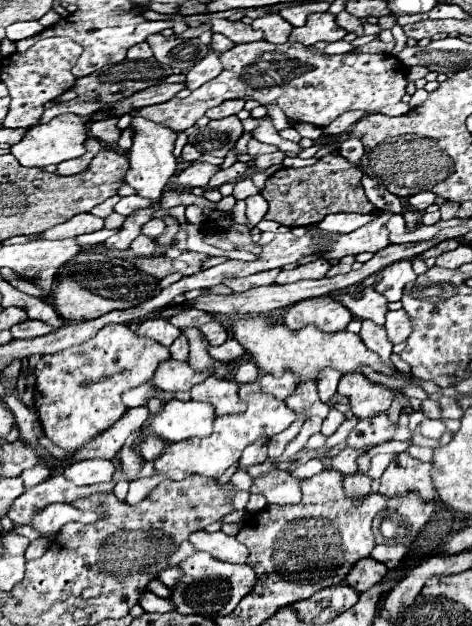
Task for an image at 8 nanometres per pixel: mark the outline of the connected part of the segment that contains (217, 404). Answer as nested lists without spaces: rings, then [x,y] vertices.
[[[208,377],[204,383],[190,389],[194,401],[212,403],[216,415],[238,415],[244,413],[244,403],[238,399],[238,383],[232,379],[216,379]]]

